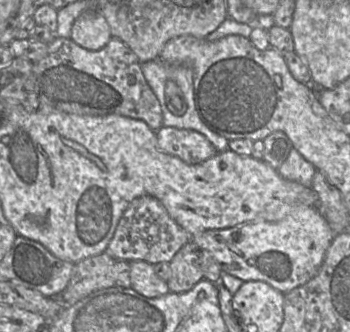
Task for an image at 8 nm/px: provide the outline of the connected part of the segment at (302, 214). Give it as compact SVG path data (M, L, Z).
M299 205L281 221L245 222L241 225L225 229L204 230L194 234L192 241L200 249L209 251L224 273L239 278L243 282L265 282L276 290L286 294L307 283L316 275L324 261L325 254L334 235L334 232L316 206Z

